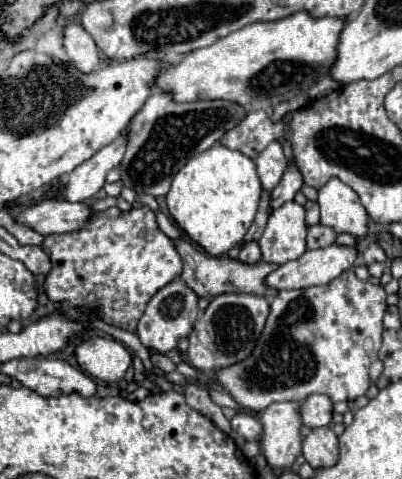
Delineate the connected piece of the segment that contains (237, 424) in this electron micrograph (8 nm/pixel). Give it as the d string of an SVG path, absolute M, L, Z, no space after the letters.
M238 413L232 417L230 423L232 423L232 429L246 441L256 441L262 435L262 425L258 425L258 419L254 419L252 415Z

